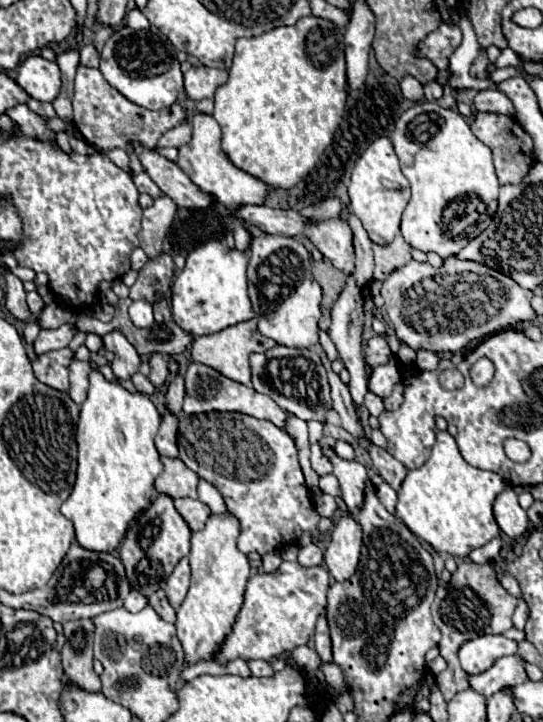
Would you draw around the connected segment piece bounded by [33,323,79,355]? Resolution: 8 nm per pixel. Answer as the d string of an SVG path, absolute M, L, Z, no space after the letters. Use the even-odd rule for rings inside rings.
M65 323L57 329L41 329L39 337L35 339L33 347L35 347L35 353L41 355L41 353L47 353L47 351L53 351L53 349L63 349L69 345L69 341L75 337L79 329L71 323Z

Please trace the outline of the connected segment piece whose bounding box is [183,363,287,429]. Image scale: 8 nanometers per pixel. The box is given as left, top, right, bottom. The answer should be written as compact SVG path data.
M191 363L187 373L185 373L183 413L185 415L197 415L197 413L209 413L209 411L237 411L237 413L245 413L245 415L251 415L257 419L269 419L279 429L285 429L285 421L287 421L287 413L271 397L257 393L253 387L245 387L237 381L231 381L207 365Z

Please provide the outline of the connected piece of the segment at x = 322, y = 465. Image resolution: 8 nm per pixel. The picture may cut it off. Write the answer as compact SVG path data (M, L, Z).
M313 443L313 445L311 445L311 467L313 467L313 471L315 471L317 475L329 475L329 473L333 471L331 463L323 457L319 443Z

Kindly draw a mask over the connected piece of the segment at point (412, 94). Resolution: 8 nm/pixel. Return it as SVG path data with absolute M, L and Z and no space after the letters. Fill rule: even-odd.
M403 77L401 91L411 101L421 101L423 99L423 85L415 77Z

